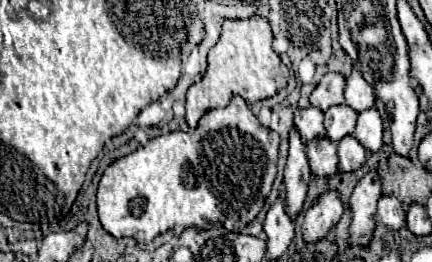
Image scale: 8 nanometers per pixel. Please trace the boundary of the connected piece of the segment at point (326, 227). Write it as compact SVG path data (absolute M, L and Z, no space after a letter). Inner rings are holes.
M337 190L323 192L311 208L305 212L305 222L303 222L303 240L313 242L325 236L343 216L343 202L341 194Z

